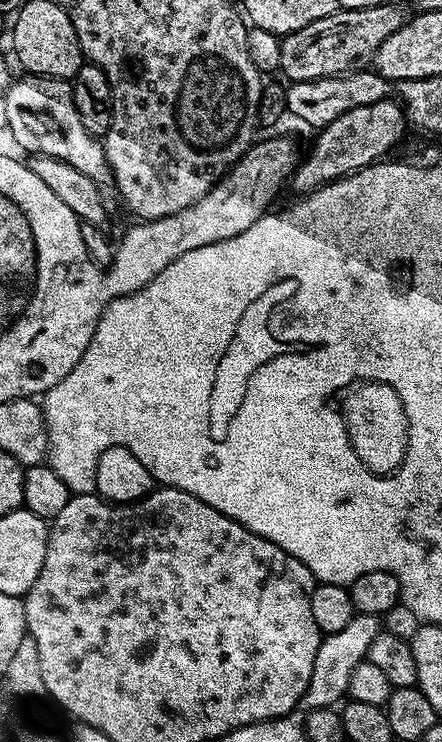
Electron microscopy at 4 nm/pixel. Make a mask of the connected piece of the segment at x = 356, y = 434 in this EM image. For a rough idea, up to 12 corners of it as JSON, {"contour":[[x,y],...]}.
{"contour":[[389,384],[347,393],[342,417],[365,468],[391,475],[408,419]]}

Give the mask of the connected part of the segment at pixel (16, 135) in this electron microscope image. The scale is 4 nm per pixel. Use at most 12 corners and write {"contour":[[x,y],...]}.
{"contour":[[69,81],[9,83],[6,132],[28,154],[70,162],[113,199],[104,145]]}

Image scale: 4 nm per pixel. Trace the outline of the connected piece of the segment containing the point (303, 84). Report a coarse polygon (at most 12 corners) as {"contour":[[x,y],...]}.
{"contour":[[375,70],[297,80],[286,112],[312,130],[393,95]]}

